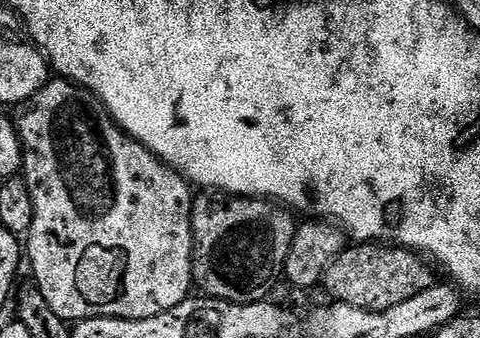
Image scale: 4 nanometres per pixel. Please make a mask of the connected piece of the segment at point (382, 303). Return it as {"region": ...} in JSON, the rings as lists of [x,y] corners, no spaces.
{"region":[[[355,245],[348,246],[327,267],[321,282],[322,289],[328,291],[334,302],[353,305],[366,311],[384,311],[417,297],[425,289],[436,286],[437,279],[422,263],[416,252],[398,245]]]}

